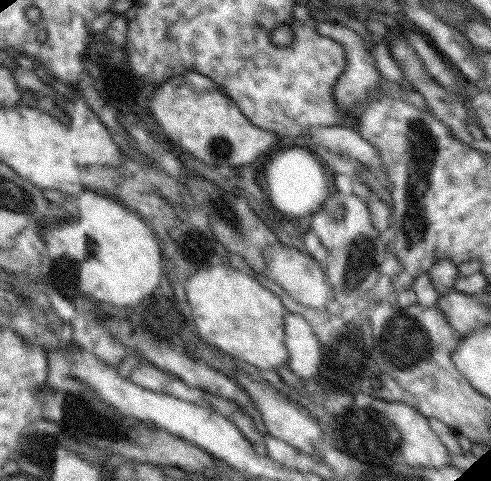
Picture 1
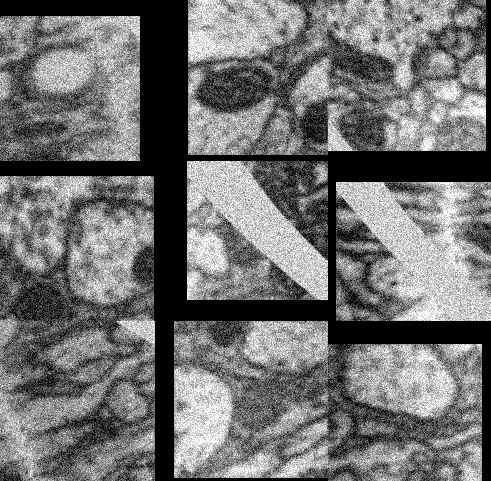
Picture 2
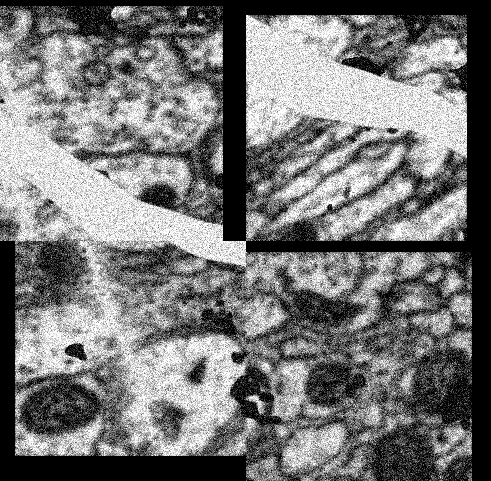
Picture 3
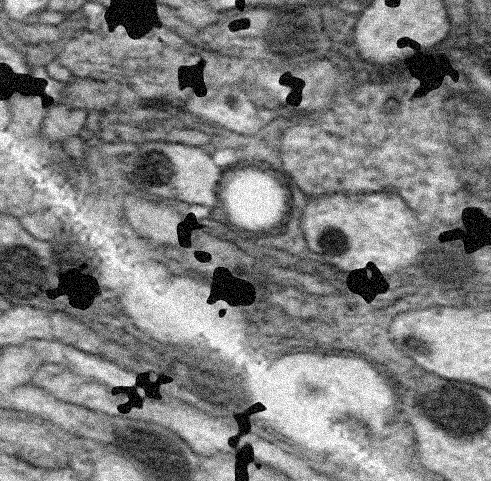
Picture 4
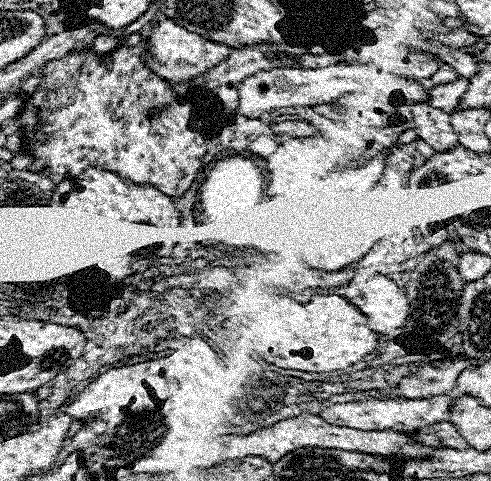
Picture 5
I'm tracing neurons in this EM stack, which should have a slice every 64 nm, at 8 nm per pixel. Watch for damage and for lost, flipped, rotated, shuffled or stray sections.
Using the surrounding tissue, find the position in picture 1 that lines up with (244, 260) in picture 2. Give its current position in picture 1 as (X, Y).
(321, 386)

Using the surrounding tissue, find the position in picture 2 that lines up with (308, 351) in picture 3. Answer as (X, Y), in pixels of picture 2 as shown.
(344, 95)

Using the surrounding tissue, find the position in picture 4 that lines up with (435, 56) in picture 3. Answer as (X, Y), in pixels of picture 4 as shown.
(38, 324)

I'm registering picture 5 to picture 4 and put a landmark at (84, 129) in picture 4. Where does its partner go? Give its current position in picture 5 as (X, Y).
(414, 129)

